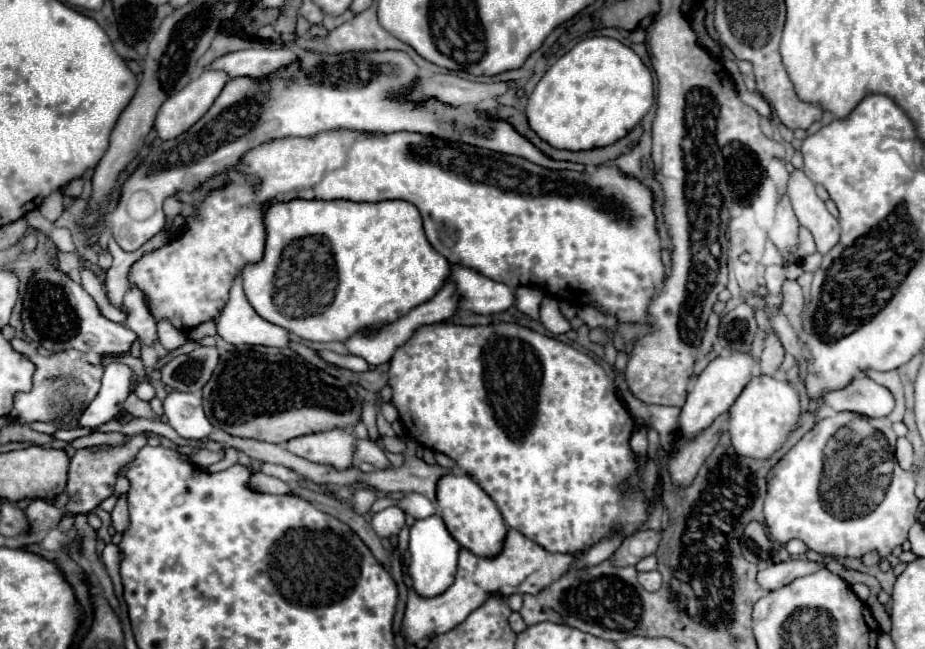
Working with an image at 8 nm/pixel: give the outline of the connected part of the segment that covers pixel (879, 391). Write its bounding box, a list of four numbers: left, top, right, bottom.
[823,374,895,418]

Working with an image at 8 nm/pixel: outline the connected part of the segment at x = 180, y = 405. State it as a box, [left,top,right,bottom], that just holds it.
[163,392,213,440]

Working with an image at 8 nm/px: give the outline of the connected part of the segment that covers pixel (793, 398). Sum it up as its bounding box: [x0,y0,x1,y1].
[729,376,801,460]

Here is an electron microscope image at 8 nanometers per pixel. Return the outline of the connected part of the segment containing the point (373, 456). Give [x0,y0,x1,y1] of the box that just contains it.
[353,440,391,470]

